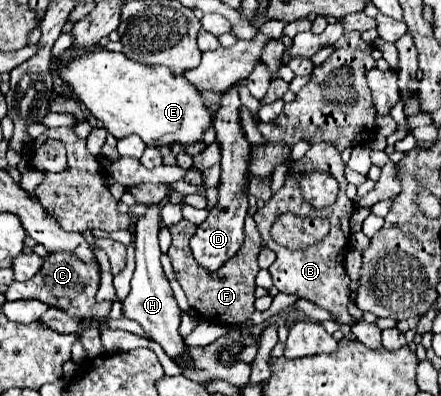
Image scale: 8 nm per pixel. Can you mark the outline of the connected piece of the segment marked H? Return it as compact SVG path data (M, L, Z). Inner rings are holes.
M150 204L146 214L138 218L134 242L136 242L136 270L132 278L132 290L128 298L122 302L122 314L130 320L136 320L154 342L158 342L168 356L184 356L186 364L192 366L186 346L182 342L182 336L178 332L180 326L180 308L174 300L170 282L164 276L164 270L160 266L160 246L158 246L158 230L160 230L160 204Z

